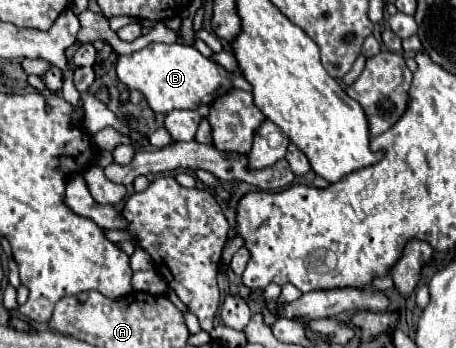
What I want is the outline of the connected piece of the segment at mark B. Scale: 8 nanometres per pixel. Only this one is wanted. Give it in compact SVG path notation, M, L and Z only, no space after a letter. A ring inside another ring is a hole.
M178 42L148 44L146 48L138 52L118 56L116 76L130 90L142 92L144 98L148 100L148 106L158 114L168 114L170 110L176 110L176 108L194 110L202 104L212 104L214 98L218 98L230 88L252 90L252 84L248 84L246 78L226 72L214 60L204 58L194 46L182 46Z

